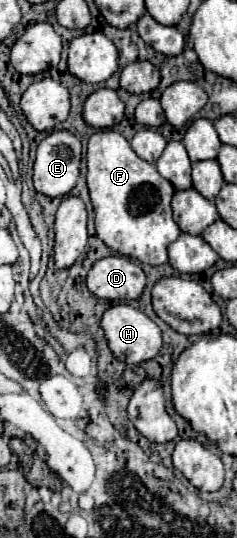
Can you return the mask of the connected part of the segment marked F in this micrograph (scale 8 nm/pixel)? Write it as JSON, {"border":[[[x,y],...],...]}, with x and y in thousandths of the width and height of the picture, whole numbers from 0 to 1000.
{"border":[[[430,242],[380,253],[363,312],[414,442],[464,465],[574,480],[599,491],[658,494],[709,487],[700,461],[759,439],[759,424],[734,416],[717,387],[734,346],[667,323],[650,305],[582,294],[549,264],[481,242]]]}

